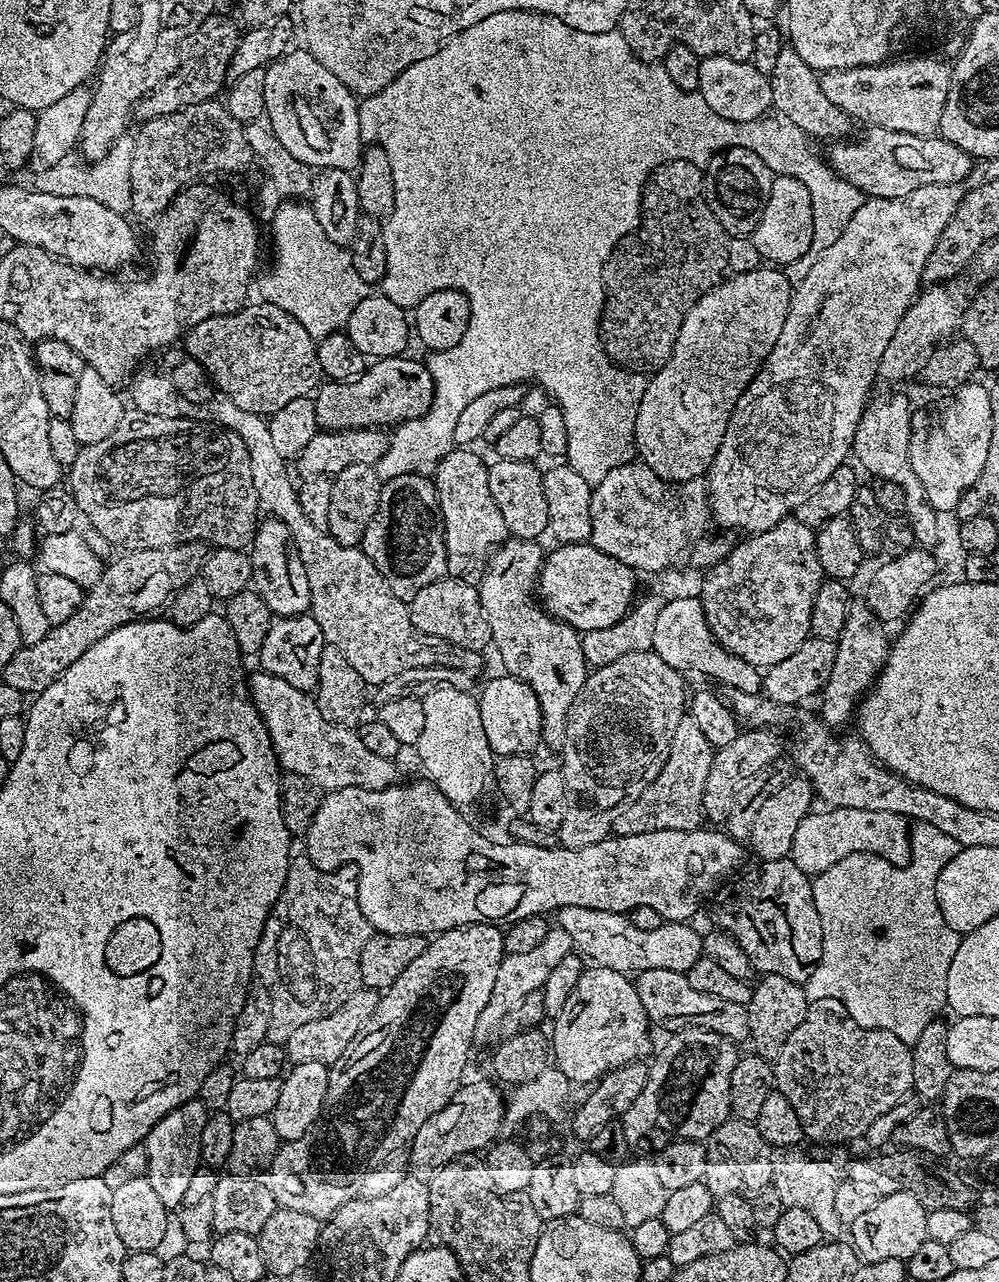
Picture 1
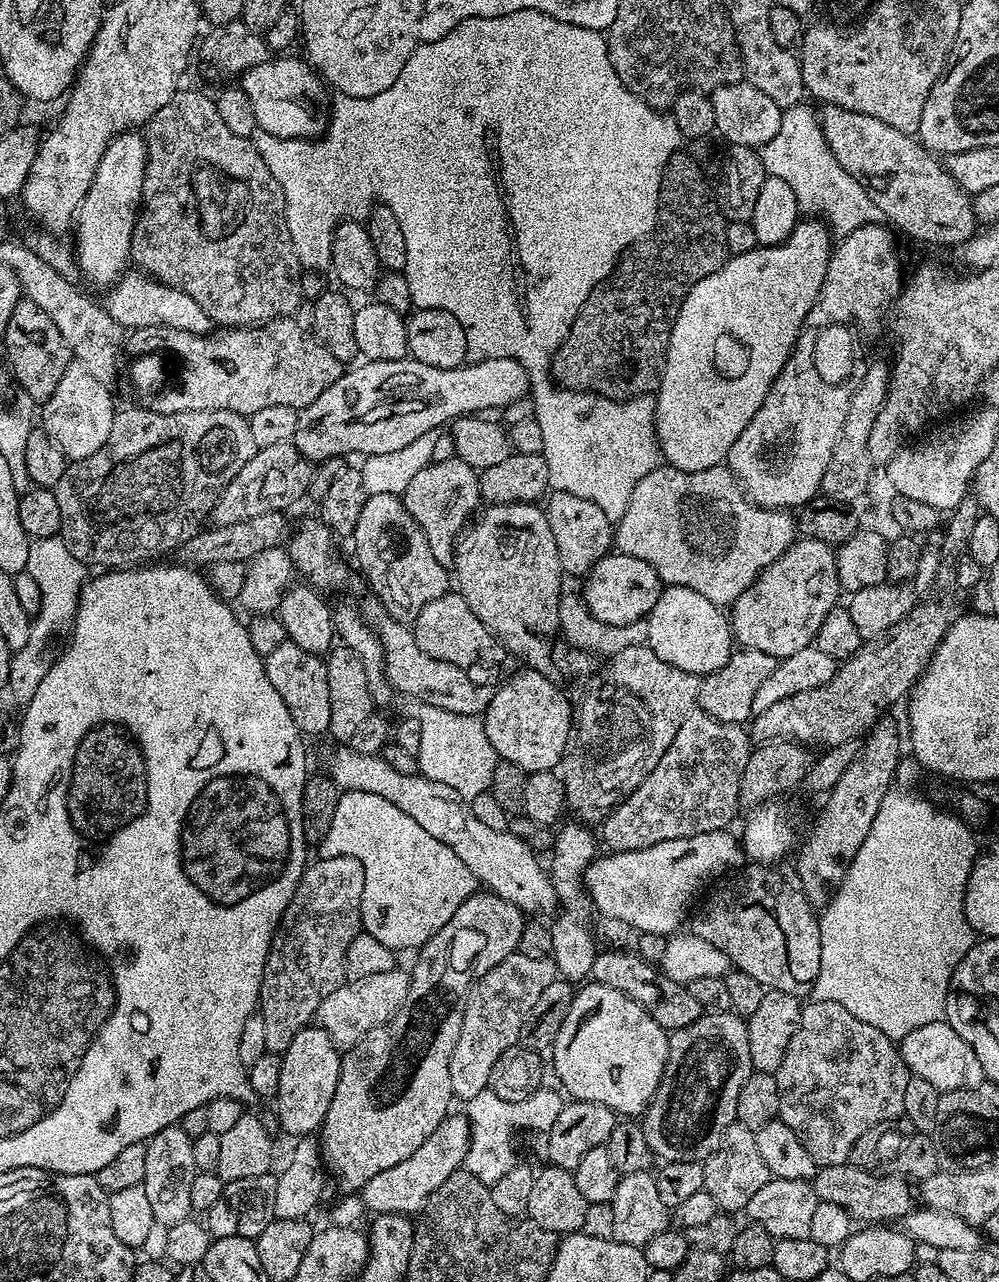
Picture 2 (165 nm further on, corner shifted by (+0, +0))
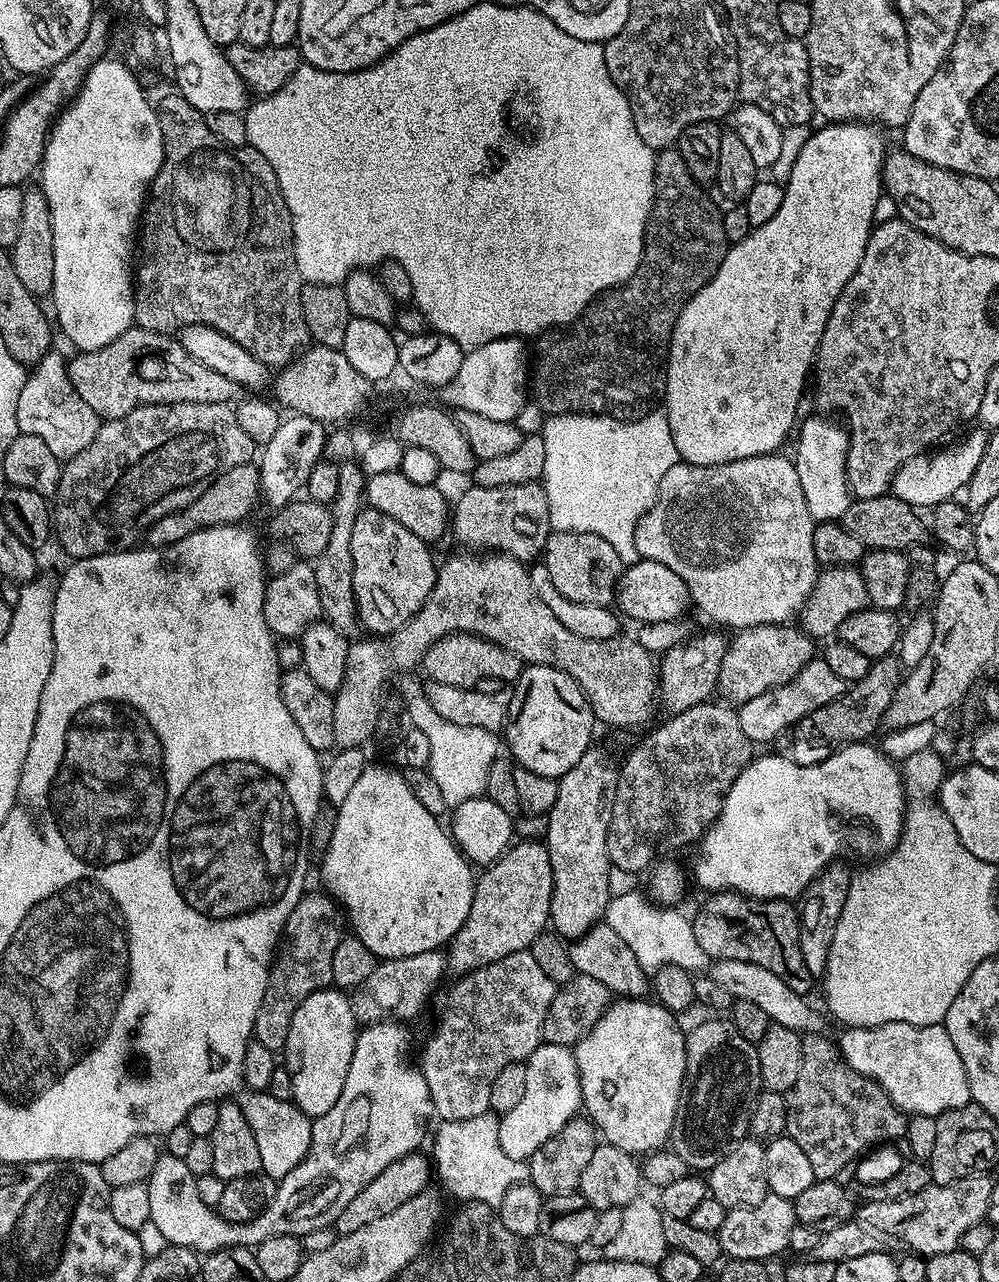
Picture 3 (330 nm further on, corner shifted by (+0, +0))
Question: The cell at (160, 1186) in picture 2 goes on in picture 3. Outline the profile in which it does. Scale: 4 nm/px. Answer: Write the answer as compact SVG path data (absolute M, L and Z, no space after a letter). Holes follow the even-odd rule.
M391 1019L383 1020L377 1024L370 1024L359 1029L356 1037L356 1045L354 1046L354 1058L350 1058L350 1070L346 1074L346 1086L342 1086L342 1094L338 1094L338 1102L334 1102L334 1106L330 1106L330 1110L326 1110L326 1114L313 1119L310 1150L306 1154L306 1158L298 1166L294 1166L294 1170L290 1170L290 1174L282 1177L276 1186L274 1202L270 1202L270 1206L266 1206L266 1210L262 1210L262 1214L258 1214L258 1218L254 1218L250 1224L231 1224L229 1220L222 1218L215 1208L206 1206L206 1202L202 1202L202 1198L198 1198L196 1176L190 1174L190 1166L186 1166L186 1162L182 1158L174 1158L167 1154L161 1155L158 1166L154 1166L154 1174L150 1174L150 1178L146 1183L150 1190L150 1222L154 1226L158 1226L158 1230L162 1230L162 1238L166 1238L169 1245L188 1247L190 1250L199 1254L207 1254L217 1252L223 1248L250 1248L254 1250L262 1242L266 1242L266 1238L278 1238L282 1234L290 1234L291 1236L302 1238L306 1234L310 1234L310 1230L318 1230L319 1228L327 1228L335 1225L338 1214L342 1214L342 1210L346 1210L346 1205L360 1193L362 1186L367 1186L369 1182L374 1182L374 1178L378 1178L378 1174L382 1174L382 1170L386 1170L386 1166L398 1162L404 1156L413 1155L419 1149L416 1147L423 1142L424 1135L427 1132L429 1135L430 1124L428 1128L428 1119L433 1119L434 1116L432 1099L430 1098L430 1086L426 1086L426 1078L419 1067L413 1061L412 1064L408 1061L408 1032L404 1028L407 1027L403 1023Z

